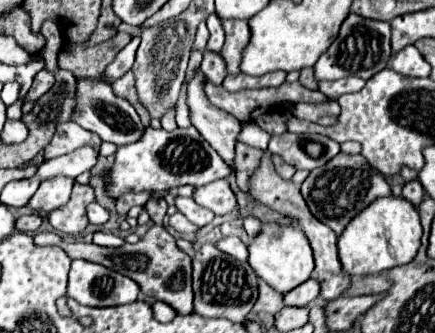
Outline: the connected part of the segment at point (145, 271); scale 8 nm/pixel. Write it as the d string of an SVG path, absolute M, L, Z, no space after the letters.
M151 197L145 204L145 208L153 224L148 228L146 236L136 242L136 252L126 252L124 248L102 248L84 242L64 242L58 234L50 234L50 232L36 232L34 242L40 246L46 244L60 246L70 258L82 258L112 268L138 282L140 290L146 296L170 304L174 310L178 310L178 314L190 314L192 312L192 258L176 246L174 236L163 226L163 218L168 208L166 201L163 198Z

